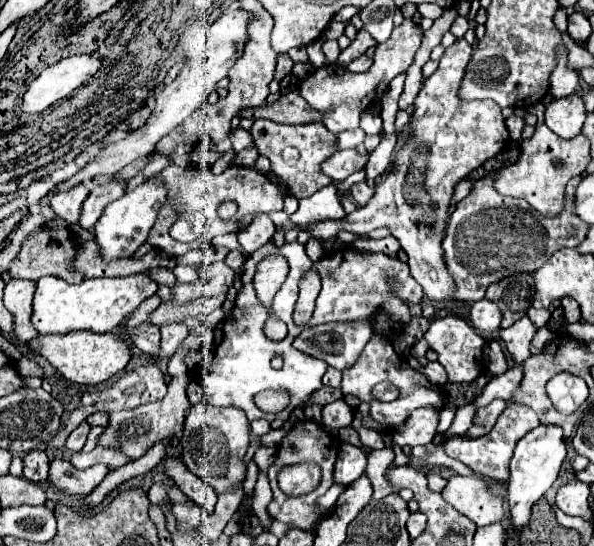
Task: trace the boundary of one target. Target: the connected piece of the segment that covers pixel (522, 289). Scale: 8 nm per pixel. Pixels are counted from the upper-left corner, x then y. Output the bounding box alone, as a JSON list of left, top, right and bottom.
[485,273,535,327]

